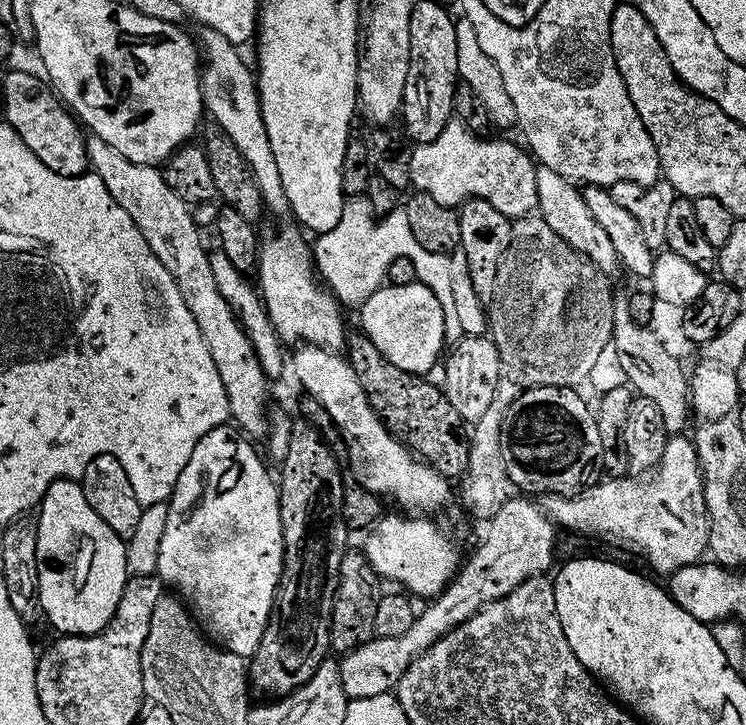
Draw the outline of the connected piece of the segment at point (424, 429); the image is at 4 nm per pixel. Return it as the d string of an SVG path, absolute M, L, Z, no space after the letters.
M363 334L347 341L346 359L358 374L370 406L380 415L388 431L445 476L462 477L467 470L469 441L453 401L444 397L423 375L398 370Z

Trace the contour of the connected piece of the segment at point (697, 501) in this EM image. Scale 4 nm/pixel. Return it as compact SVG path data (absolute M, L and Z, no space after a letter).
M684 434L667 437L664 453L661 456L659 453L654 467L648 470L653 472L604 478L601 484L589 483L574 496L549 495L548 515L561 529L573 528L588 536L601 536L637 552L656 572L671 574L701 563L700 555L708 552L708 507L700 458L695 443L686 437Z

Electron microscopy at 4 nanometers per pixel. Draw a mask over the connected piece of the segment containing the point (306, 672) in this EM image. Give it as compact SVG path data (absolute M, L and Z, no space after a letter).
M303 418L292 420L290 446L282 461L284 473L278 476L280 490L280 521L284 531L284 569L276 594L274 611L262 634L258 650L250 657L248 682L253 693L261 692L264 698L288 696L302 687L318 670L323 660L329 659L332 648L332 611L336 591L340 585L340 567L344 553L349 551L349 521L344 518L344 476L340 464L332 453L329 441L320 435L314 425Z

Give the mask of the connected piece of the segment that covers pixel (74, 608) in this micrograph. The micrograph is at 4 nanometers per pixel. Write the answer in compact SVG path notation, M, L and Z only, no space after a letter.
M63 478L55 480L46 490L46 494L40 500L38 505L38 513L35 517L36 529L38 530L38 586L40 587L40 610L41 613L57 628L57 633L67 634L69 636L91 636L93 632L100 632L108 624L108 619L114 614L114 610L120 601L120 595L124 589L124 585L130 579L130 573L126 566L126 544L120 539L118 534L114 534L114 530L110 530L110 526L106 526L106 522L102 522L102 518L98 518L98 514L94 514L94 506L90 506L90 502L86 502L86 494L79 483L74 480L65 480Z

